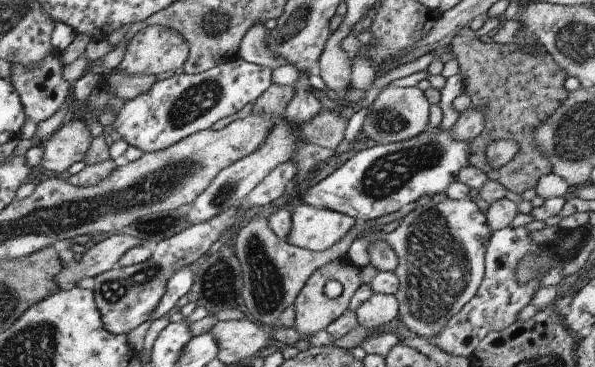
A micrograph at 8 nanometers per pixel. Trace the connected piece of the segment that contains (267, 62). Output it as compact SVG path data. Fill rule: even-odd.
M254 23L251 27L248 27L240 39L236 58L240 58L247 63L270 67L273 70L275 67L287 63L283 59L272 55L265 48L265 31L266 28L262 23Z

